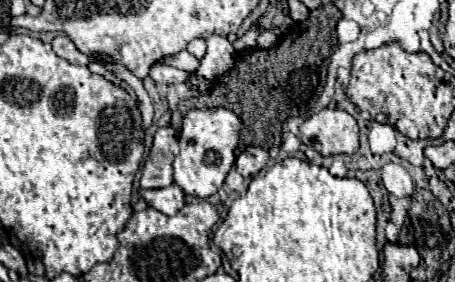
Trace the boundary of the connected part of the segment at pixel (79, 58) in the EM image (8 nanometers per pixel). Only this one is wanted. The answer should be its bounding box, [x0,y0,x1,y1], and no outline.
[52,34,89,66]

